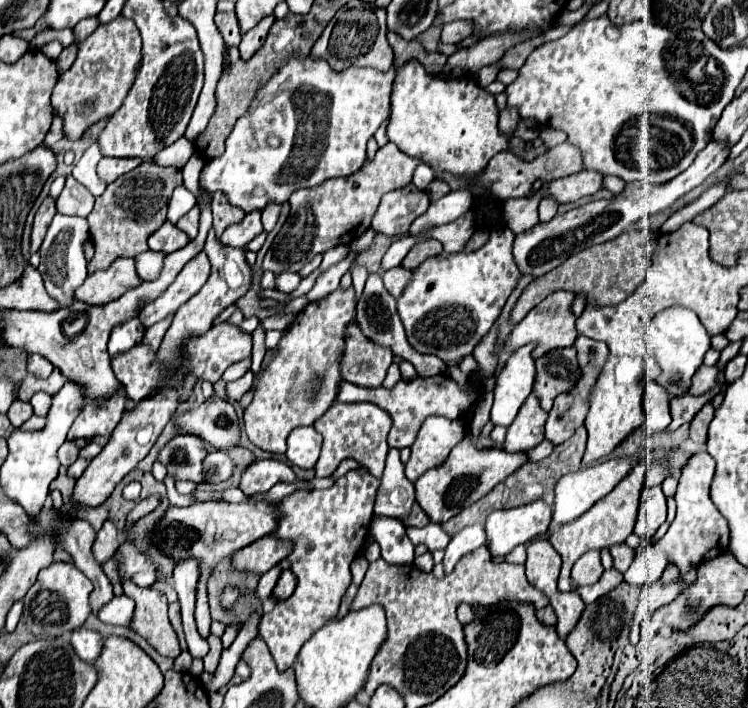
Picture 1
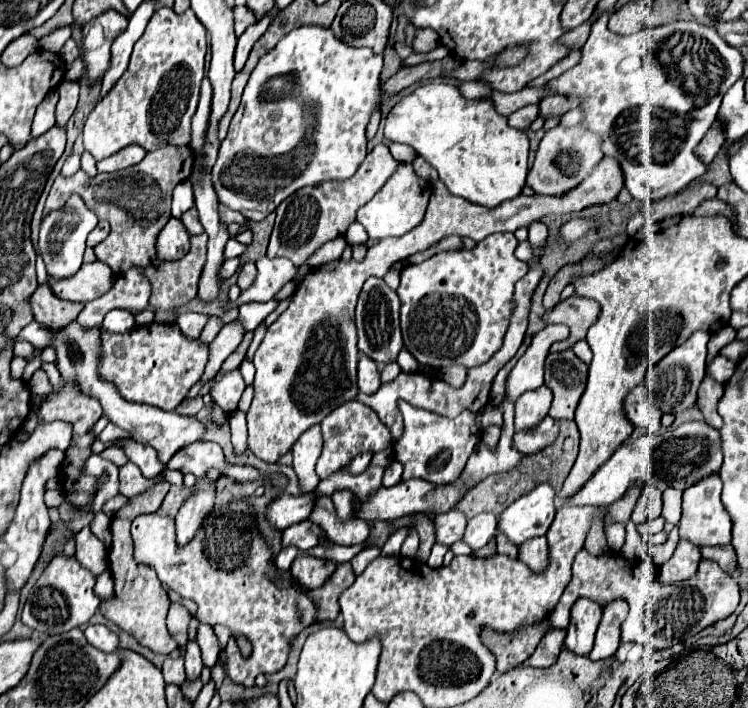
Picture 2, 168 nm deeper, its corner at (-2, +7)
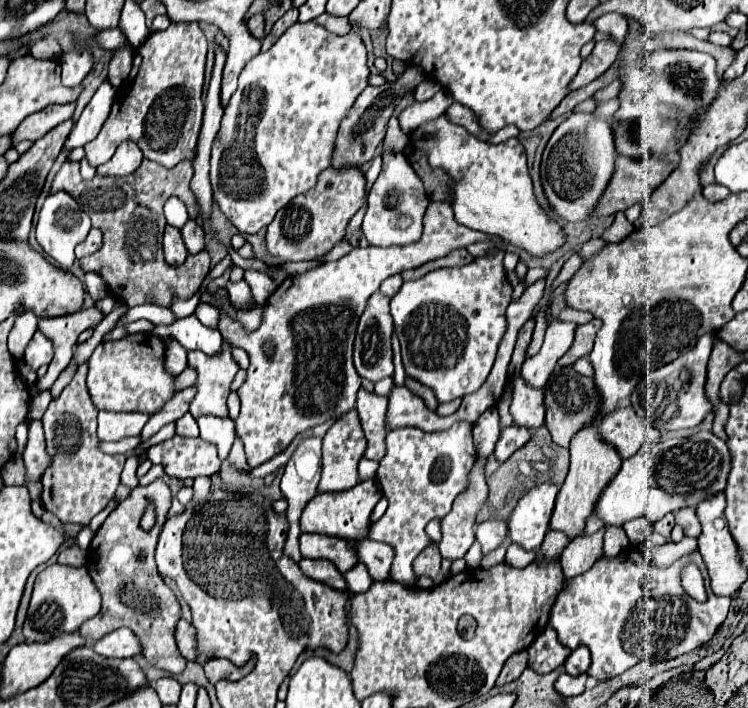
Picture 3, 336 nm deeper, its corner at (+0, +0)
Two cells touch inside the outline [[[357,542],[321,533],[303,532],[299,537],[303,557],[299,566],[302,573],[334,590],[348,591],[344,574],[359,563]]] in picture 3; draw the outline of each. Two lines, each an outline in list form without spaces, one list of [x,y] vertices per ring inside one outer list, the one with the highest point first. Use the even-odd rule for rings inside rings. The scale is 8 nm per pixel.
[[[305,533],[299,537],[299,548],[303,558],[327,559],[338,571],[346,574],[359,563],[357,540],[346,540],[321,533]]]
[[[303,558],[299,562],[299,566],[302,573],[307,575],[309,579],[320,581],[337,591],[348,591],[344,574],[327,559]]]

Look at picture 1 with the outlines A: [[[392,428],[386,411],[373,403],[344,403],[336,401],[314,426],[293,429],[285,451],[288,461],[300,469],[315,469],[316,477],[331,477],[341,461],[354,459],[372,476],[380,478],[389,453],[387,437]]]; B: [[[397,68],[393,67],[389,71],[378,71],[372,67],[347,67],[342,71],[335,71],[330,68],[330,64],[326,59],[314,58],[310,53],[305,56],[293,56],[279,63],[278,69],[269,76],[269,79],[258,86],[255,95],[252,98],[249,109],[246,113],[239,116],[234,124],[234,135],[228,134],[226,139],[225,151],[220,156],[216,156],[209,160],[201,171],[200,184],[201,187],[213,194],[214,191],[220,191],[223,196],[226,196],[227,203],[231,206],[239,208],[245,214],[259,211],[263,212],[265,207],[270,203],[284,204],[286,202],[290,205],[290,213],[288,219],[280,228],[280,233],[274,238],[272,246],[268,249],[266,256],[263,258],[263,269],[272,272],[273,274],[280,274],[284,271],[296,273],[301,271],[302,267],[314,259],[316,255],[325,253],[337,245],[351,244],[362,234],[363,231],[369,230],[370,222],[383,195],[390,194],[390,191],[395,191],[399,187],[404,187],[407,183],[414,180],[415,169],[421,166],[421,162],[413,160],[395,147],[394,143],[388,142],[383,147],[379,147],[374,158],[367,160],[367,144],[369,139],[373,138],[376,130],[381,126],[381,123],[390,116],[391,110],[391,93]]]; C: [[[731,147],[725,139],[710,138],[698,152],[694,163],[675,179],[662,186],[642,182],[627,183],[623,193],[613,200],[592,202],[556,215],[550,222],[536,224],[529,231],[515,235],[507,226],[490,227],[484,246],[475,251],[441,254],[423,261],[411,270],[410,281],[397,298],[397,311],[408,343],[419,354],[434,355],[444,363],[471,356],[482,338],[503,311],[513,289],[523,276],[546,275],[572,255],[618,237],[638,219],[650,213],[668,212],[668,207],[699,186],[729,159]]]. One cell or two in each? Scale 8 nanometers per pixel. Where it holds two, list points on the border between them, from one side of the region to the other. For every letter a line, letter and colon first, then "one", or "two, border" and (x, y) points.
A: two, border (313, 428), (321, 434), (322, 438), (321, 449), (314, 465), (315, 468)
B: two, border (367, 160), (352, 174), (330, 178), (318, 186), (298, 188), (287, 201)
C: two, border (515, 236), (512, 244), (512, 257), (522, 276)

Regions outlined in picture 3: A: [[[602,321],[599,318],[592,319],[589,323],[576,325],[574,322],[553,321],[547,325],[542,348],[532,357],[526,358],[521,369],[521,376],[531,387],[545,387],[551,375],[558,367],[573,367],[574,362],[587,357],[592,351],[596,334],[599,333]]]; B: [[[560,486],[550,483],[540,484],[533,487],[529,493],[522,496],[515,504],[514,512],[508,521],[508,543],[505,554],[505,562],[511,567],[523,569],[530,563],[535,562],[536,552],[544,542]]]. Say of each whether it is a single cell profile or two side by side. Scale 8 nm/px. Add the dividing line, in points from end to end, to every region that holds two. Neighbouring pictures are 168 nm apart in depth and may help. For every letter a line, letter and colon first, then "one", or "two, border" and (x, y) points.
A: two, border (579, 326), (574, 331), (574, 337), (569, 349), (557, 361), (558, 366)
B: two, border (508, 543), (513, 542), (528, 550), (536, 550)

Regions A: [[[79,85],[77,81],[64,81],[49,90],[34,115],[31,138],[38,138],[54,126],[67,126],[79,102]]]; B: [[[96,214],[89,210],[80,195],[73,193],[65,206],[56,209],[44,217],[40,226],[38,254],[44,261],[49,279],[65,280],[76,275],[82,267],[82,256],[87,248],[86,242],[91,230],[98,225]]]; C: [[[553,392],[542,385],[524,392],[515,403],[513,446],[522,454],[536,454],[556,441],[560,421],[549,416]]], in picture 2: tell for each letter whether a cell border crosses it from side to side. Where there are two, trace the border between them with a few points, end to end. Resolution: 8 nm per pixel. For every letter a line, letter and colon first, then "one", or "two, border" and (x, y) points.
A: two, border (57, 88), (58, 100), (54, 110), (55, 125)
B: one
C: two, border (548, 415), (533, 427), (525, 431), (515, 432)

